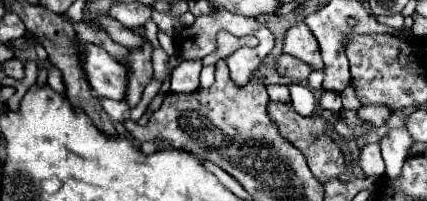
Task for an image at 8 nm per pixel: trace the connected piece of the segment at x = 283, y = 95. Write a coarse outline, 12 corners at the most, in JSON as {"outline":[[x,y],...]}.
{"outline":[[267,86],[273,102],[289,102],[287,86]]}

